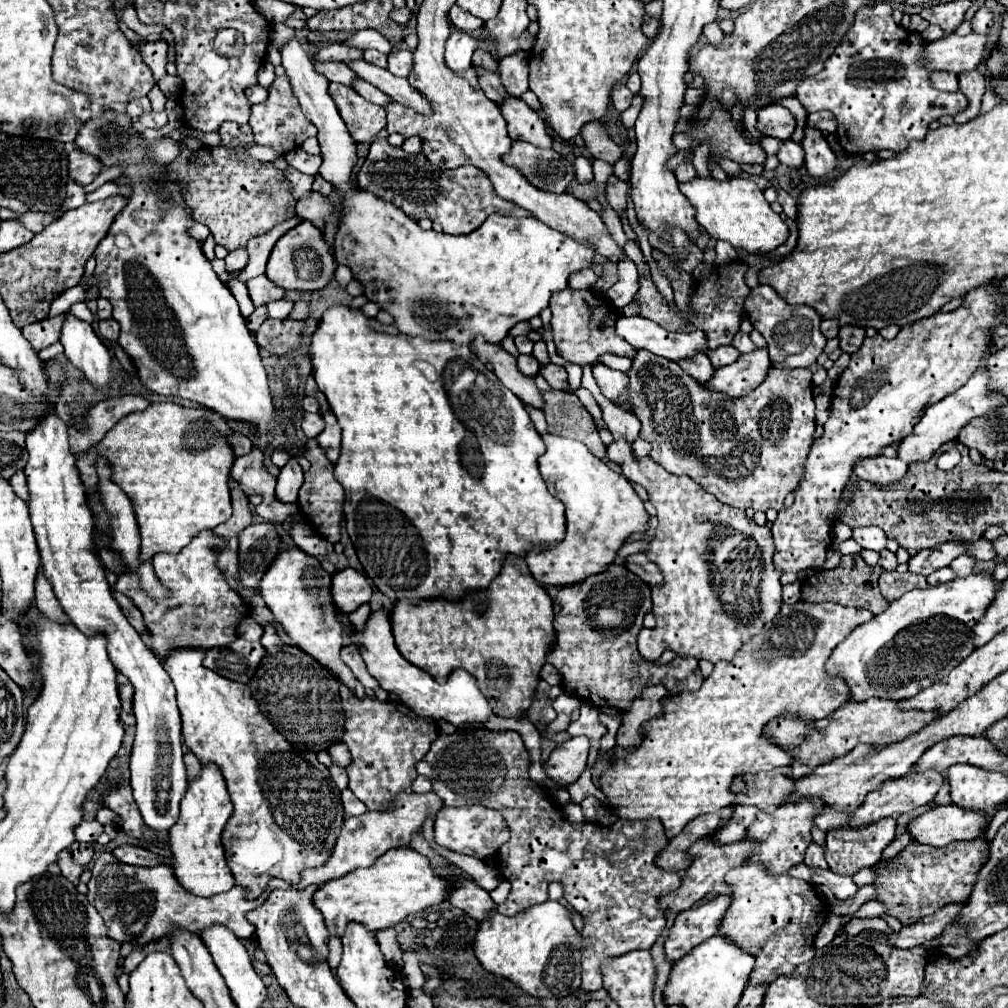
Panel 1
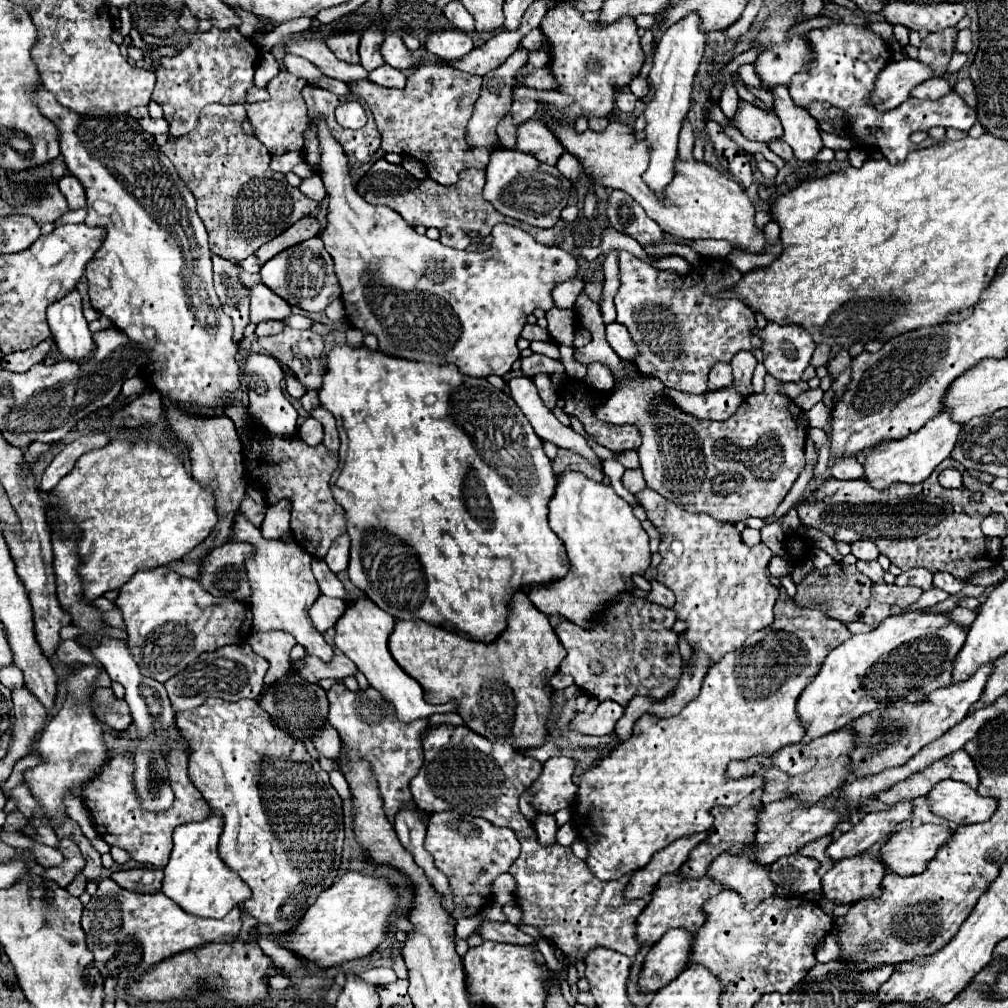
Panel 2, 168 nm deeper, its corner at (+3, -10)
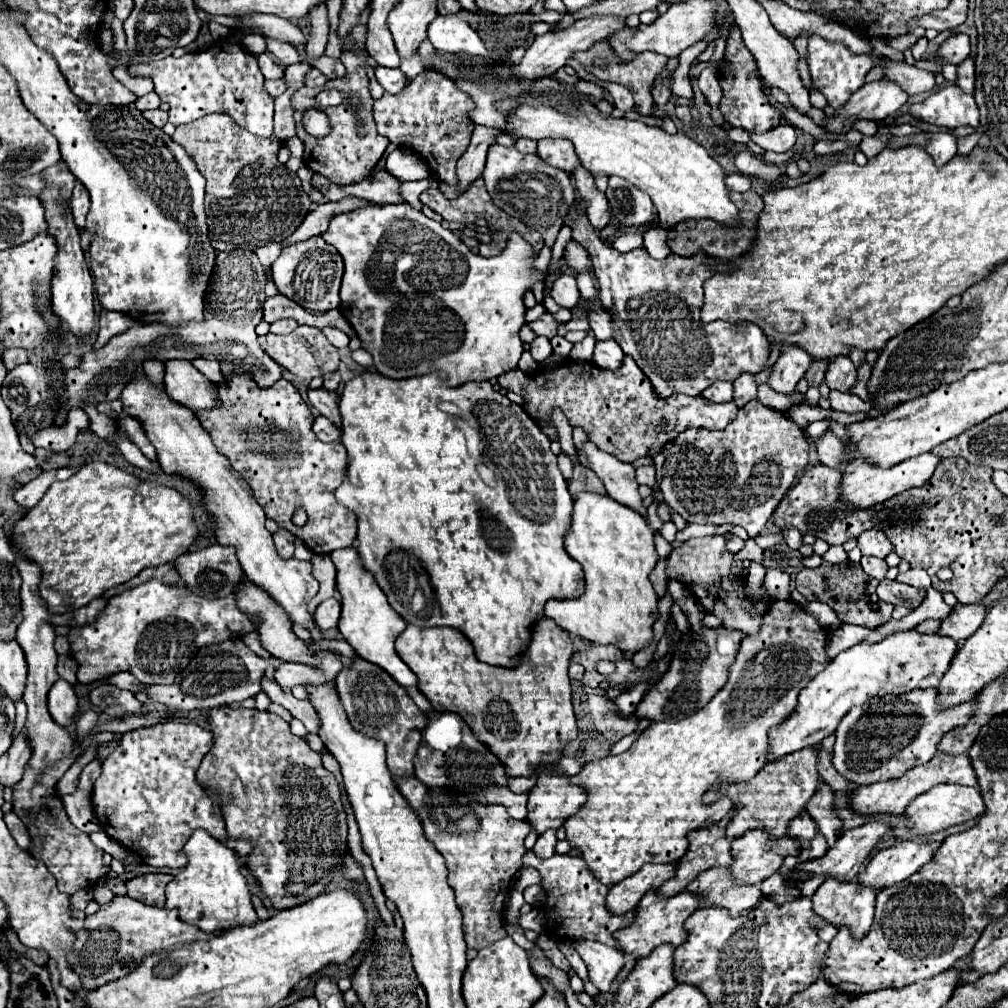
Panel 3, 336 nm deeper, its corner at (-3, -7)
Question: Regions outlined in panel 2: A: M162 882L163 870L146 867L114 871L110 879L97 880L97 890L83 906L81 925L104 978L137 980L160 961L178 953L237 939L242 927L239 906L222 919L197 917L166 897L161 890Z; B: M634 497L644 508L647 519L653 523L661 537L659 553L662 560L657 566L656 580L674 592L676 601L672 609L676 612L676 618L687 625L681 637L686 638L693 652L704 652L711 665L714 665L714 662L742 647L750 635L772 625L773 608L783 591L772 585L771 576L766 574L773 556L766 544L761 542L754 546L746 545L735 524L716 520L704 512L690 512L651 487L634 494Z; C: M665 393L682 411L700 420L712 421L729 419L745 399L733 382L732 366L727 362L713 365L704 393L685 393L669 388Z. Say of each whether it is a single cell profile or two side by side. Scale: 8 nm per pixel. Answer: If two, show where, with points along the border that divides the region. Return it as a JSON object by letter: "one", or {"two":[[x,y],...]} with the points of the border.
{"A":{"two":[[110,878],[120,887],[129,890],[137,892],[160,891]]},"B":"one","C":{"two":[[732,381],[724,388],[707,390]]}}

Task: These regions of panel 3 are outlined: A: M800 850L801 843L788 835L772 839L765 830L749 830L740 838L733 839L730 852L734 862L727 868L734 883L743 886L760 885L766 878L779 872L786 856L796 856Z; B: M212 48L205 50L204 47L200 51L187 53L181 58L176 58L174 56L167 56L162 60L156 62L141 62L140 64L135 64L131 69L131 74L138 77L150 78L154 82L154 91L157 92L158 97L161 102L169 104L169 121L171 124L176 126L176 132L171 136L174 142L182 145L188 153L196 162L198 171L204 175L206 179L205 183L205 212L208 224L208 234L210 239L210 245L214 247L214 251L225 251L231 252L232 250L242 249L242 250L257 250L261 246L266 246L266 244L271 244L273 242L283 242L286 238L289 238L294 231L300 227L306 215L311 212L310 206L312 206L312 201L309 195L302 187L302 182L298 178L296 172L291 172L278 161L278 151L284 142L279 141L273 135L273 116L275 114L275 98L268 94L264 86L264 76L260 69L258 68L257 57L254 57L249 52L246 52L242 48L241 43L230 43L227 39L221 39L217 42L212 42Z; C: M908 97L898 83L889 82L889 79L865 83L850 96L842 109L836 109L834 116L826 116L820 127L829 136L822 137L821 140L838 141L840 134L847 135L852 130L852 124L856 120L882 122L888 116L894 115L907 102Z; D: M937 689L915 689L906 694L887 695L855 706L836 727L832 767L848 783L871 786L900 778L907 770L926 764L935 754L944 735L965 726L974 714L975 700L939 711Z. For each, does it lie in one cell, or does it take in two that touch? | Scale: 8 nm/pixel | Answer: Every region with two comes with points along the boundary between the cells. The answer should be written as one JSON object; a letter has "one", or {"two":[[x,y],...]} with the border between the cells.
{"A":"one","B":{"two":[[176,126],[203,115],[222,112],[251,133],[273,135]]},"C":"one","D":"one"}

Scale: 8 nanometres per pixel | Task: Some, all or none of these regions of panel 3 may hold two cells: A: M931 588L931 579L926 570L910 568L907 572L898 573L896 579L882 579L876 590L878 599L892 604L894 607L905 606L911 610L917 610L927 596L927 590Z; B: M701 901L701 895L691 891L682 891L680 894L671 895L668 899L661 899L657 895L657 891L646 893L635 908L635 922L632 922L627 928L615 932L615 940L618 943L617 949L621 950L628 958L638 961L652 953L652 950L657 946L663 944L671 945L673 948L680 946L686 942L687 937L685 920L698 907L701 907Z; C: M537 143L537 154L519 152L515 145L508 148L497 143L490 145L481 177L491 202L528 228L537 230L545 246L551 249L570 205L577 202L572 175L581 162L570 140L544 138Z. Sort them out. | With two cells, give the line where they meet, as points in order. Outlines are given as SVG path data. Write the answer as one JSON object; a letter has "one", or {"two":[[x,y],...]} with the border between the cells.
{"A":{"two":[[895,580],[915,587],[922,587],[926,590]]},"B":"one","C":{"two":[[536,154],[547,163],[565,171],[571,176]]}}

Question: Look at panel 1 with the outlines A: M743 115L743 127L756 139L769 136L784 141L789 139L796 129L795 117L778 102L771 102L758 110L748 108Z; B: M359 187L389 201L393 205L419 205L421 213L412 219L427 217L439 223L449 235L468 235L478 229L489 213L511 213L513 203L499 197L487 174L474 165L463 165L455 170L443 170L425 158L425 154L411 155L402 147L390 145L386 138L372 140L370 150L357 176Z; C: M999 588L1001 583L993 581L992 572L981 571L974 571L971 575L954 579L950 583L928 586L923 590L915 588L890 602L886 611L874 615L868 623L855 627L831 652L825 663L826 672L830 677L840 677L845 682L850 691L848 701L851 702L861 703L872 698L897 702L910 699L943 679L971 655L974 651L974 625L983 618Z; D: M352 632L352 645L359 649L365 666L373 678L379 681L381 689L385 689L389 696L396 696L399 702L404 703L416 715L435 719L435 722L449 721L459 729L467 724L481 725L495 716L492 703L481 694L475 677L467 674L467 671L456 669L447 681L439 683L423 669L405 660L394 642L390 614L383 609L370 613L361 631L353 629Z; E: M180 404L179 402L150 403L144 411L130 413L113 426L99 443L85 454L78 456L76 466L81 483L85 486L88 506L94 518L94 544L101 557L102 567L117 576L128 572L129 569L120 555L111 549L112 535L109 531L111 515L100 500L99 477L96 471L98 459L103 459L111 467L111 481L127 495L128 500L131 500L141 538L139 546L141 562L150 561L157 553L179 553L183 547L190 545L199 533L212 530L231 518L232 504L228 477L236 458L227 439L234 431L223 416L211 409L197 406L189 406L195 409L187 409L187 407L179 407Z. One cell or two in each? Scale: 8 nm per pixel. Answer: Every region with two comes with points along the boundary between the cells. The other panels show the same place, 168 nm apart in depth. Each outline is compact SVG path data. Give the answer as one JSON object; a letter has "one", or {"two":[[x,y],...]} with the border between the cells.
{"A":{"two":[[757,110],[755,126],[764,136]]},"B":"one","C":"one","D":"one","E":"one"}

